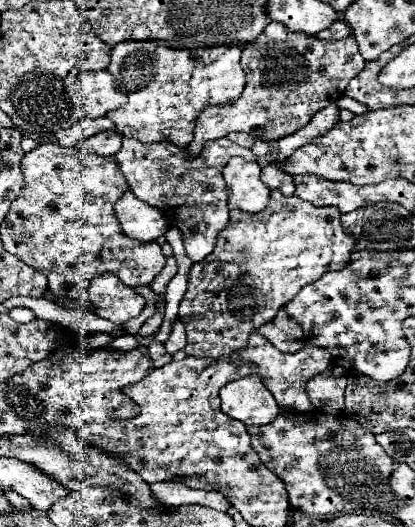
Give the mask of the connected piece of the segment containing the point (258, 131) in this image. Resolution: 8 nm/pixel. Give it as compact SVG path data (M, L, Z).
M271 22L253 42L243 48L241 68L247 74L243 94L229 106L209 106L205 112L201 112L195 126L195 138L187 148L187 154L191 158L195 158L203 150L205 142L225 138L229 132L247 132L259 140L279 140L301 130L301 126L307 126L307 122L311 122L317 110L323 110L325 106L341 98L349 80L365 68L365 60L359 54L357 40L353 36L347 36L343 40L317 40L315 36L307 34L291 34L285 30L285 26L277 26L277 22Z

